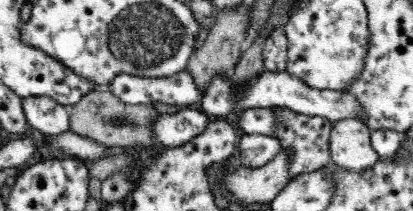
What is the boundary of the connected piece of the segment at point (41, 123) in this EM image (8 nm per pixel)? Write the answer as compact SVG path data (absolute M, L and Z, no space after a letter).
M32 95L22 99L24 114L33 129L47 137L69 130L69 107L47 96Z

